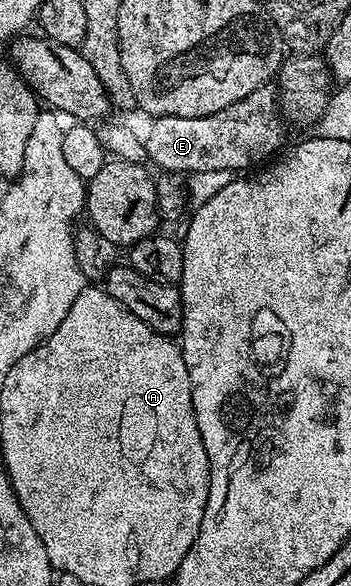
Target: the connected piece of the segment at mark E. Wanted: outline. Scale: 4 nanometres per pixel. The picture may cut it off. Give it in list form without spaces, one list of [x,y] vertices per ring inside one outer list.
[[[272,84],[261,85],[251,95],[239,99],[239,103],[231,103],[231,107],[223,107],[223,111],[215,111],[202,117],[154,117],[148,122],[149,134],[144,134],[145,155],[158,165],[158,170],[167,173],[192,175],[205,171],[220,171],[223,168],[234,171],[249,171],[252,165],[260,166],[264,157],[272,158],[281,140],[285,137],[286,122],[281,116],[279,93]]]

